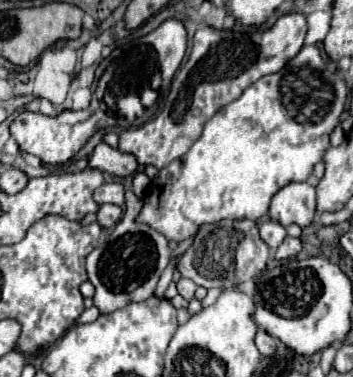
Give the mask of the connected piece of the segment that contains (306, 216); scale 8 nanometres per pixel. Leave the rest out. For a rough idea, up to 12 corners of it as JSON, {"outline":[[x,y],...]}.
{"outline":[[308,181],[282,187],[270,219],[288,227],[310,225],[316,211]]}

